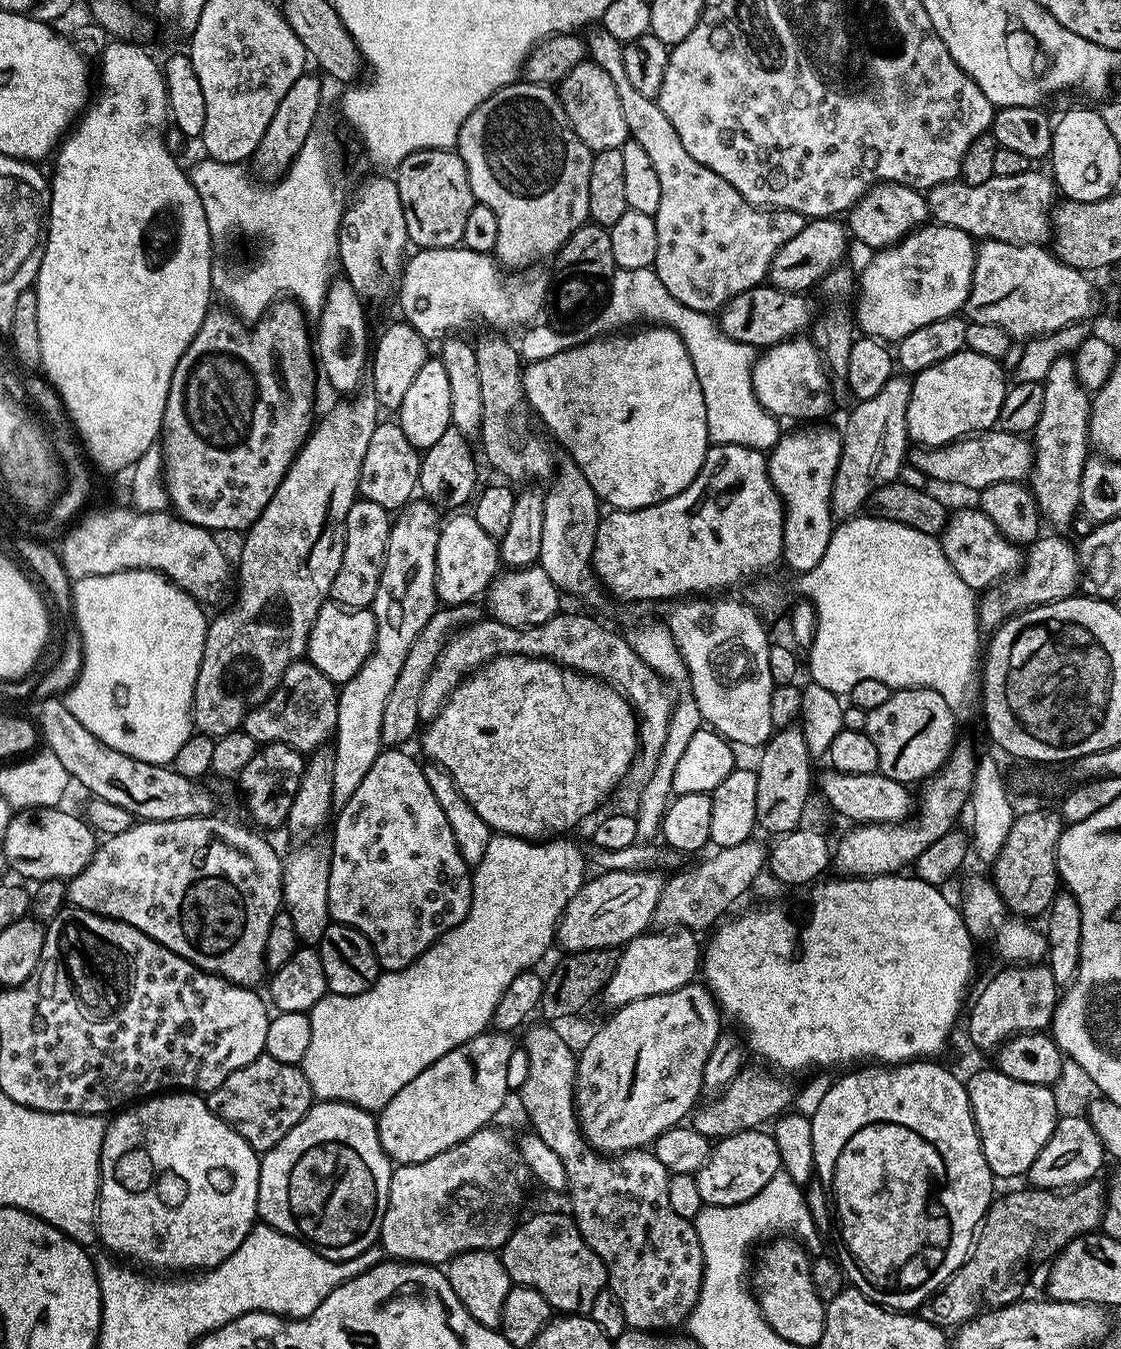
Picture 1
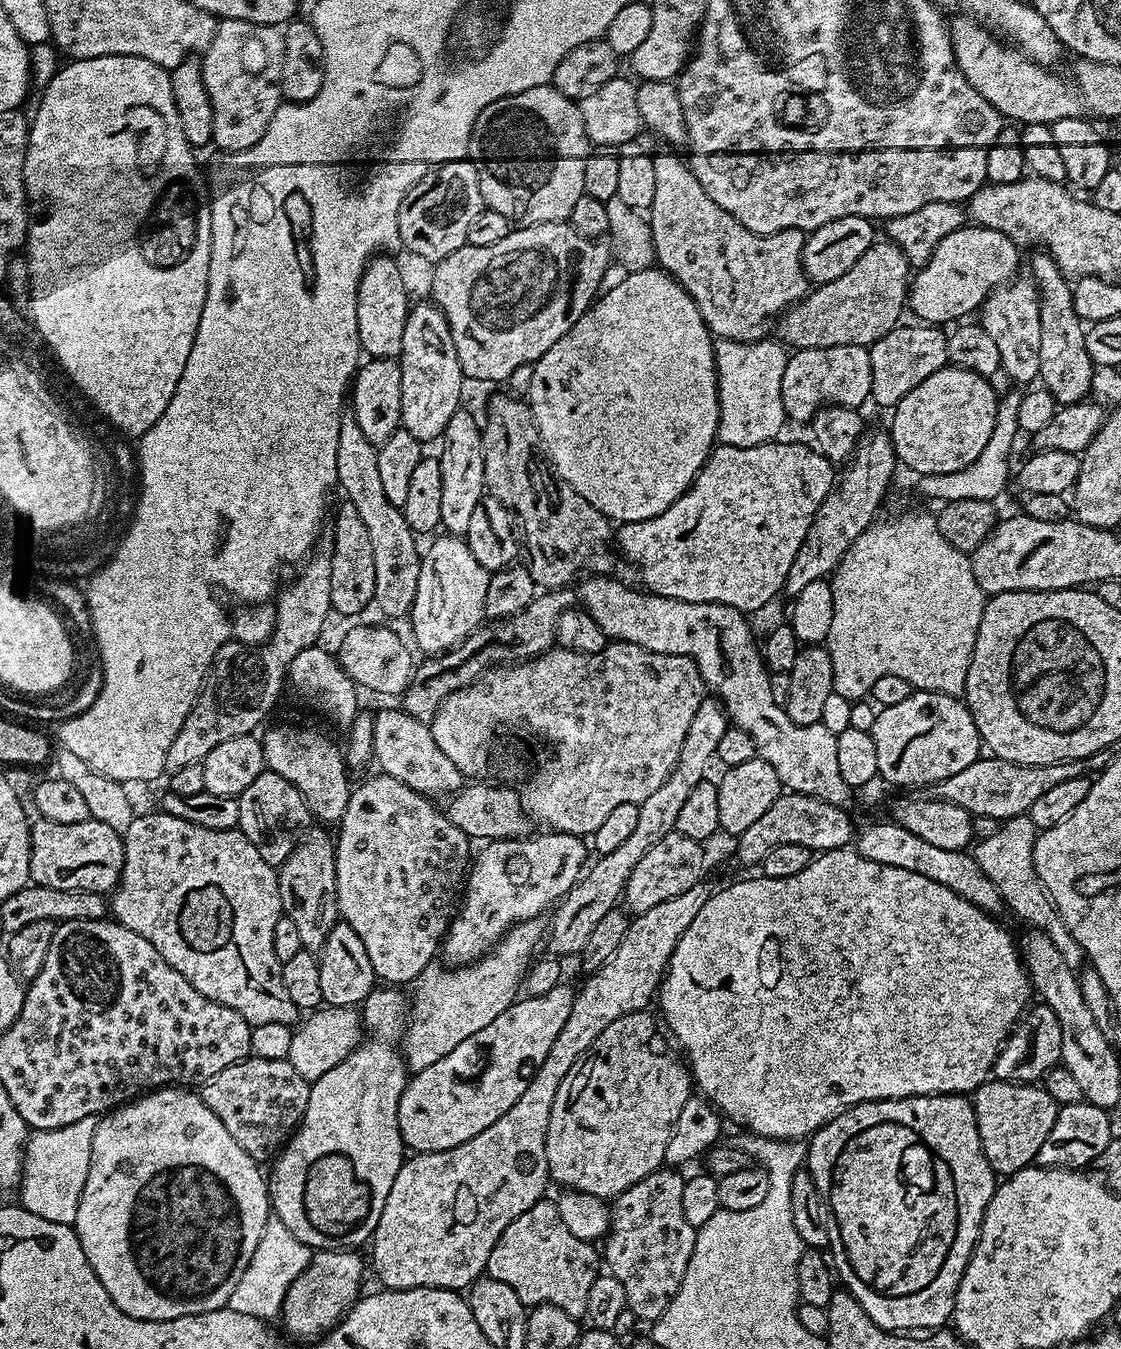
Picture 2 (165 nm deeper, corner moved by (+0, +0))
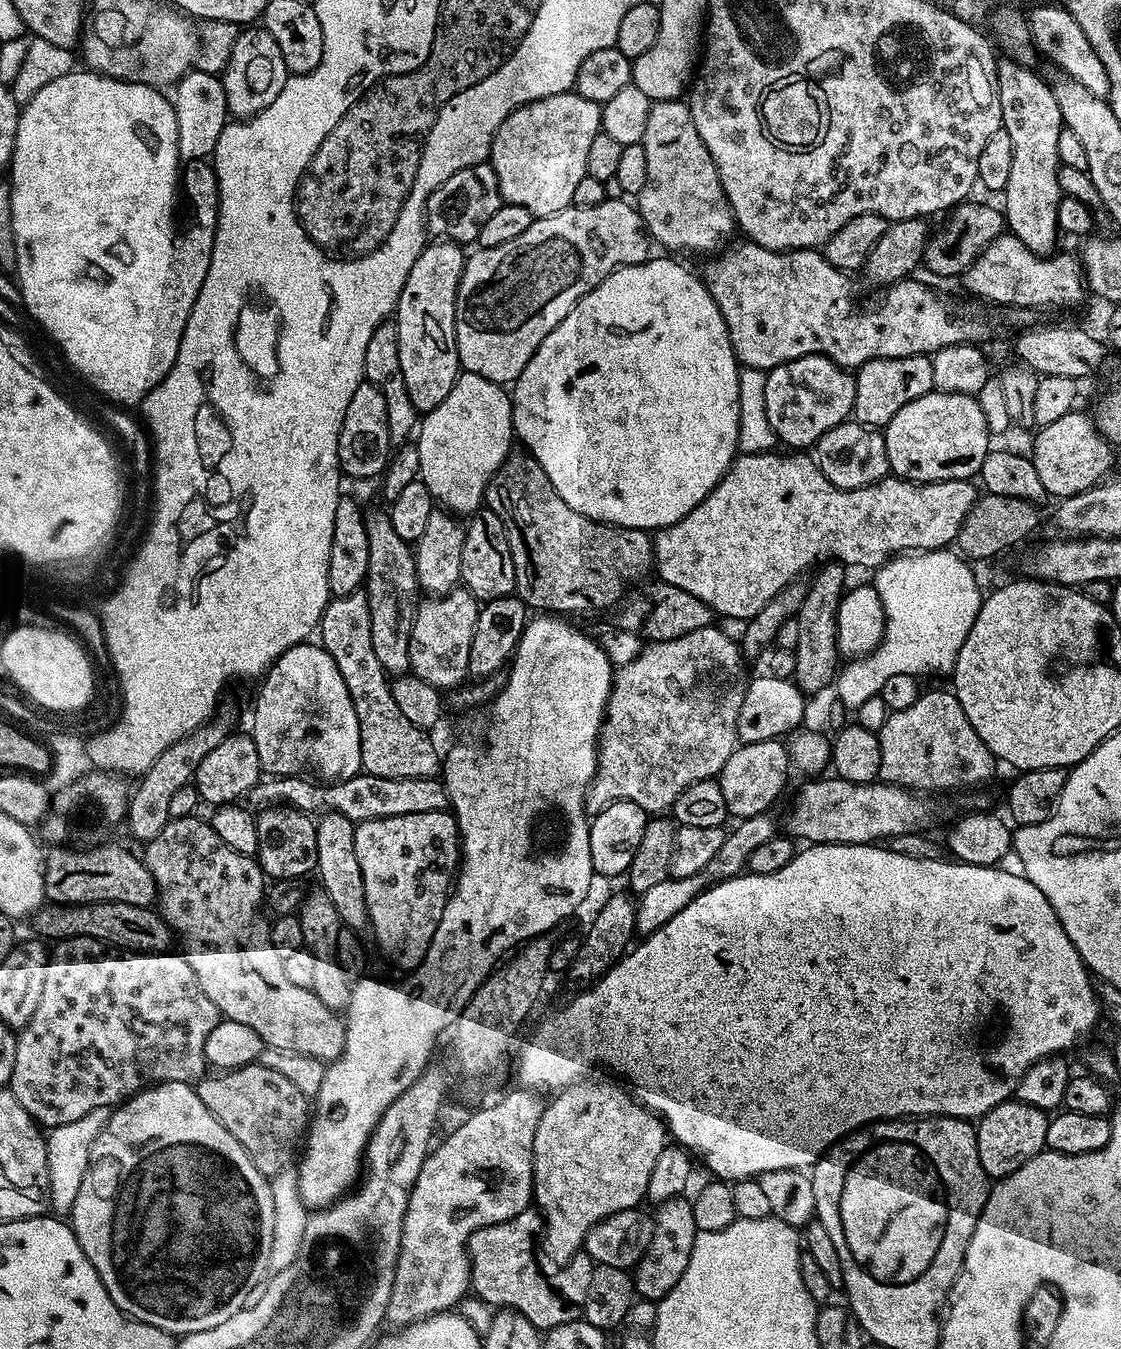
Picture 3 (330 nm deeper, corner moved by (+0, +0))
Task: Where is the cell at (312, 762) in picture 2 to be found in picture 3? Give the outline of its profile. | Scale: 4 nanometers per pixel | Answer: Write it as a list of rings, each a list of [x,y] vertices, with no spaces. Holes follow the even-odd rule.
[[[325,812],[316,820],[318,834],[318,862],[315,875],[320,876],[319,887],[334,902],[341,925],[360,934],[369,927],[366,910],[366,885],[362,883],[362,866],[358,866],[358,854],[354,851],[356,825],[350,818],[337,812]]]

